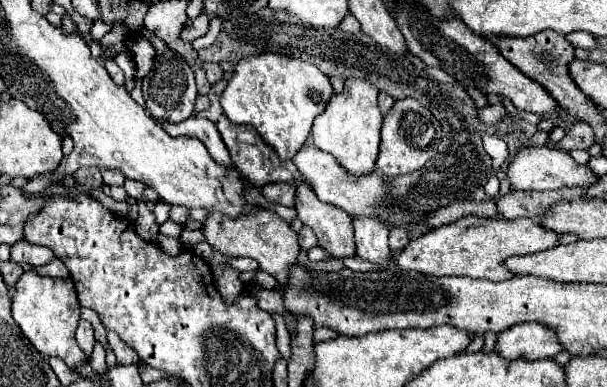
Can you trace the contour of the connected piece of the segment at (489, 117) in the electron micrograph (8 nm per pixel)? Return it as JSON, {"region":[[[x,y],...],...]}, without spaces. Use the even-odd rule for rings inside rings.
{"region":[[[489,105],[485,109],[479,109],[479,119],[485,123],[485,125],[493,125],[497,121],[501,121],[503,117],[507,117],[507,111],[503,105]]]}

